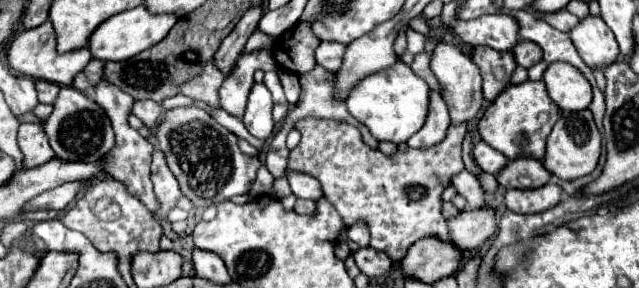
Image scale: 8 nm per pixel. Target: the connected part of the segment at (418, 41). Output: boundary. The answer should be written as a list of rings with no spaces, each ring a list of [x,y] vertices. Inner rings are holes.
[[[408,29],[406,37],[408,37],[408,47],[406,47],[406,51],[404,51],[404,55],[402,55],[400,59],[402,59],[406,65],[410,65],[410,63],[414,61],[414,57],[416,57],[418,53],[422,53],[422,49],[424,49],[424,35]]]

